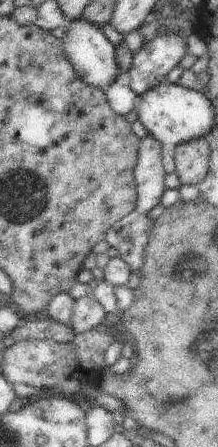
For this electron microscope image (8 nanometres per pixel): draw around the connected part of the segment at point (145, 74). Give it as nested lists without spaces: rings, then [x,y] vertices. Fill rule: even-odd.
[[[165,28],[158,32],[157,37],[146,42],[137,54],[134,54],[130,69],[125,73],[123,80],[137,96],[155,88],[177,65],[187,52],[187,38],[181,39],[179,36],[167,31]]]

